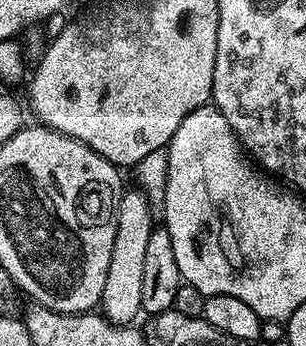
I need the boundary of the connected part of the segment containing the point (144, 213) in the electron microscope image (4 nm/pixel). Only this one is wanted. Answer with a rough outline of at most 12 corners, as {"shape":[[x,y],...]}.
{"shape":[[120,197],[99,305],[113,324],[142,315],[150,201]]}

